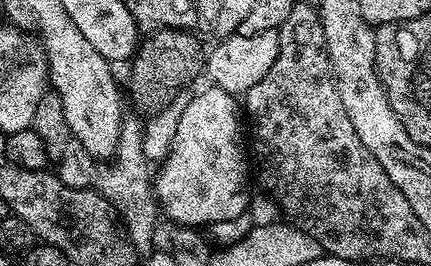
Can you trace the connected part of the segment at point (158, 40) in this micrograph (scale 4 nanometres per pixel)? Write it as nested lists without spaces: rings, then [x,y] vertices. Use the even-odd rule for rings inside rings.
[[[164,28],[163,30],[159,30],[158,32],[152,33],[152,35],[150,35],[148,38],[142,39],[140,41],[139,47],[131,61],[131,67],[133,67],[133,69],[131,69],[129,72],[129,94],[127,90],[128,99],[129,99],[129,96],[131,99],[133,99],[133,104],[135,107],[138,108],[138,110],[136,109],[138,113],[146,112],[147,114],[146,117],[149,117],[149,118],[156,116],[157,113],[161,112],[165,108],[169,107],[170,104],[174,103],[174,101],[178,99],[177,95],[179,95],[180,92],[183,91],[184,88],[187,87],[188,84],[191,83],[192,80],[195,79],[196,76],[200,74],[200,72],[202,75],[202,73],[206,71],[206,68],[207,68],[206,49],[204,50],[201,49],[200,38],[193,35],[197,35],[197,34],[194,34],[192,31],[189,31],[183,28]]]

